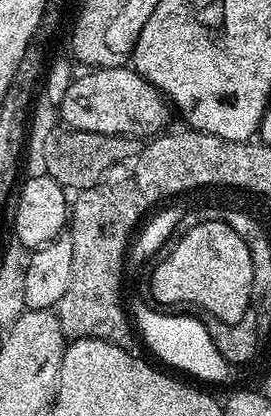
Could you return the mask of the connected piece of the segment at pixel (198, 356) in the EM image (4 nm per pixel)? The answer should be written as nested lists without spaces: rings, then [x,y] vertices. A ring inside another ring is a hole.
[[[141,304],[137,309],[132,309],[131,316],[135,321],[135,328],[140,339],[141,336],[145,339],[146,346],[162,360],[160,363],[170,364],[170,366],[165,365],[170,369],[178,368],[178,370],[173,369],[178,373],[186,372],[186,374],[181,373],[186,377],[194,376],[194,378],[189,377],[194,381],[210,380],[213,384],[223,383],[231,372],[231,365],[225,361],[223,354],[219,354],[219,350],[215,350],[215,342],[211,342],[211,334],[207,334],[207,330],[197,320],[196,315],[168,316],[165,313],[168,311],[153,308]],[[156,310],[161,312],[156,312]]]

